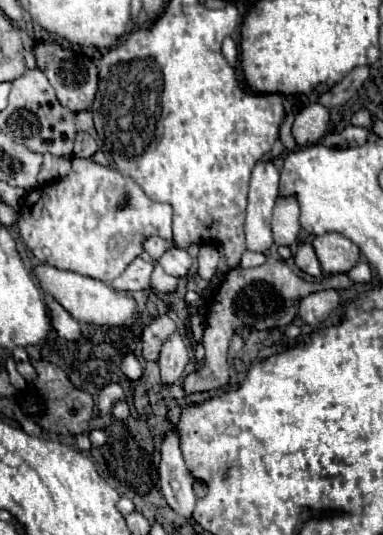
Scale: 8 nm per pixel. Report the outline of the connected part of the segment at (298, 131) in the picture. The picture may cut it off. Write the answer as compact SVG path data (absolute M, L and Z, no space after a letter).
M308 104L304 110L296 114L292 134L300 148L316 144L328 130L330 112L322 104Z

